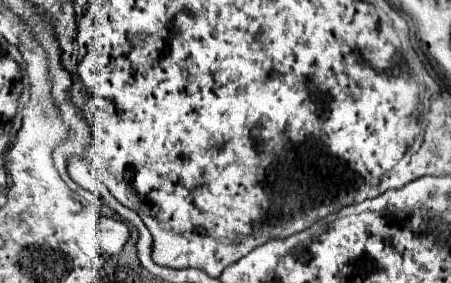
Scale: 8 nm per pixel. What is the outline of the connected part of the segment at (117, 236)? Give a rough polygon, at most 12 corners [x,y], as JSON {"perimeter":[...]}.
{"perimeter":[[101,217],[99,245],[111,257],[123,251],[131,231],[123,221]]}

